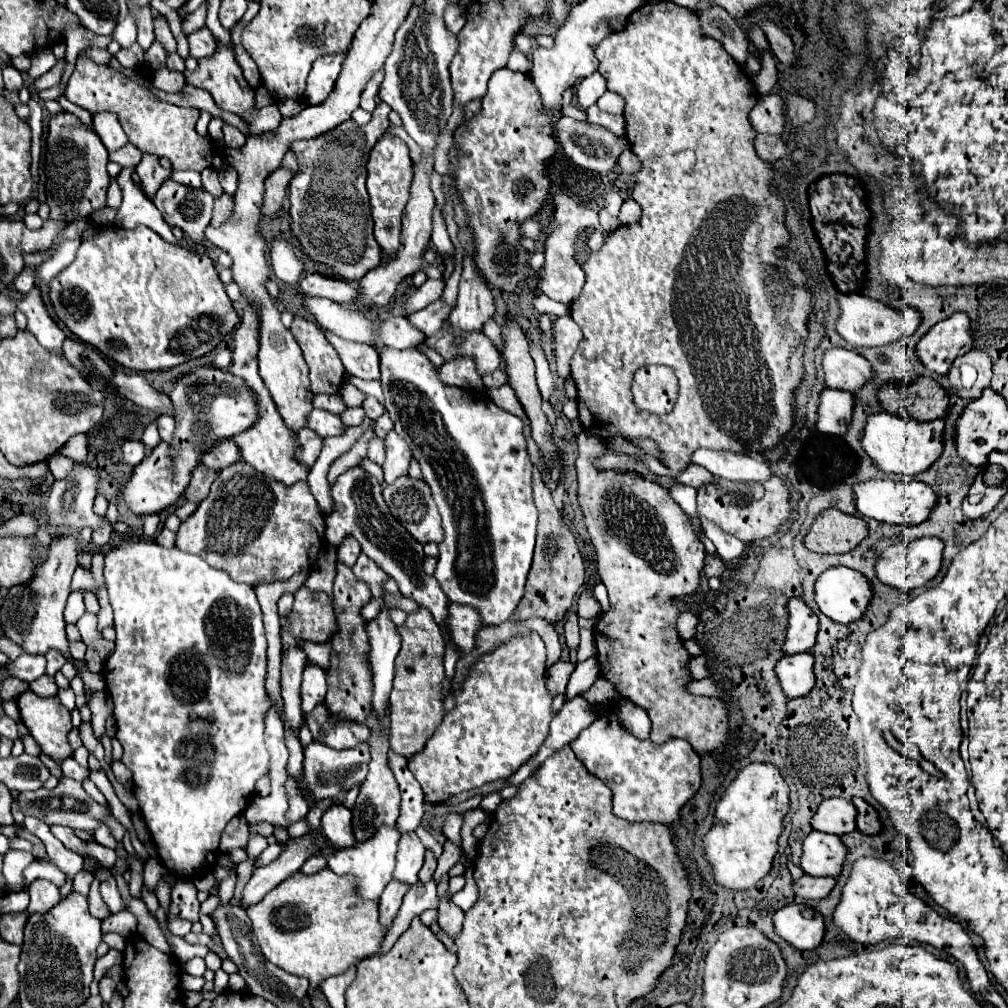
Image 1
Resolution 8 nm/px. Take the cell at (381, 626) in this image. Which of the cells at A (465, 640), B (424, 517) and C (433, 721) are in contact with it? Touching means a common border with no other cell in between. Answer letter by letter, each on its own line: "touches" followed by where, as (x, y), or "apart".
A: apart
B: apart
C: touches (394, 666)

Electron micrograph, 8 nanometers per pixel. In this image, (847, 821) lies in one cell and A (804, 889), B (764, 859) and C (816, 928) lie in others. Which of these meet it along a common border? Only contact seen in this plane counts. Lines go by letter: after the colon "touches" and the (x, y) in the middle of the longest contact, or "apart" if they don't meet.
A: apart
B: apart
C: apart

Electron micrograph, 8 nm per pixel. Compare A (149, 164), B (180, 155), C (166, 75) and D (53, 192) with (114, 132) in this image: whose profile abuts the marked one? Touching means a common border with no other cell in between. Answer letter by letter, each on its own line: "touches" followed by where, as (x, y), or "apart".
A: apart
B: touches (117, 121)
C: apart
D: touches (100, 139)

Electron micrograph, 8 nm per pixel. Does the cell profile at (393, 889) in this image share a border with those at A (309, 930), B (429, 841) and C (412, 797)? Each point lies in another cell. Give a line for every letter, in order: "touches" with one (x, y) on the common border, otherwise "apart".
A: touches (378, 917)
B: apart
C: apart

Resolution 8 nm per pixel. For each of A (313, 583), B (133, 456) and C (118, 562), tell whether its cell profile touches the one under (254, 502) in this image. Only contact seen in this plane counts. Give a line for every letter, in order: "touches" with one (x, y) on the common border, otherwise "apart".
A: touches (319, 555)
B: apart
C: touches (214, 567)

